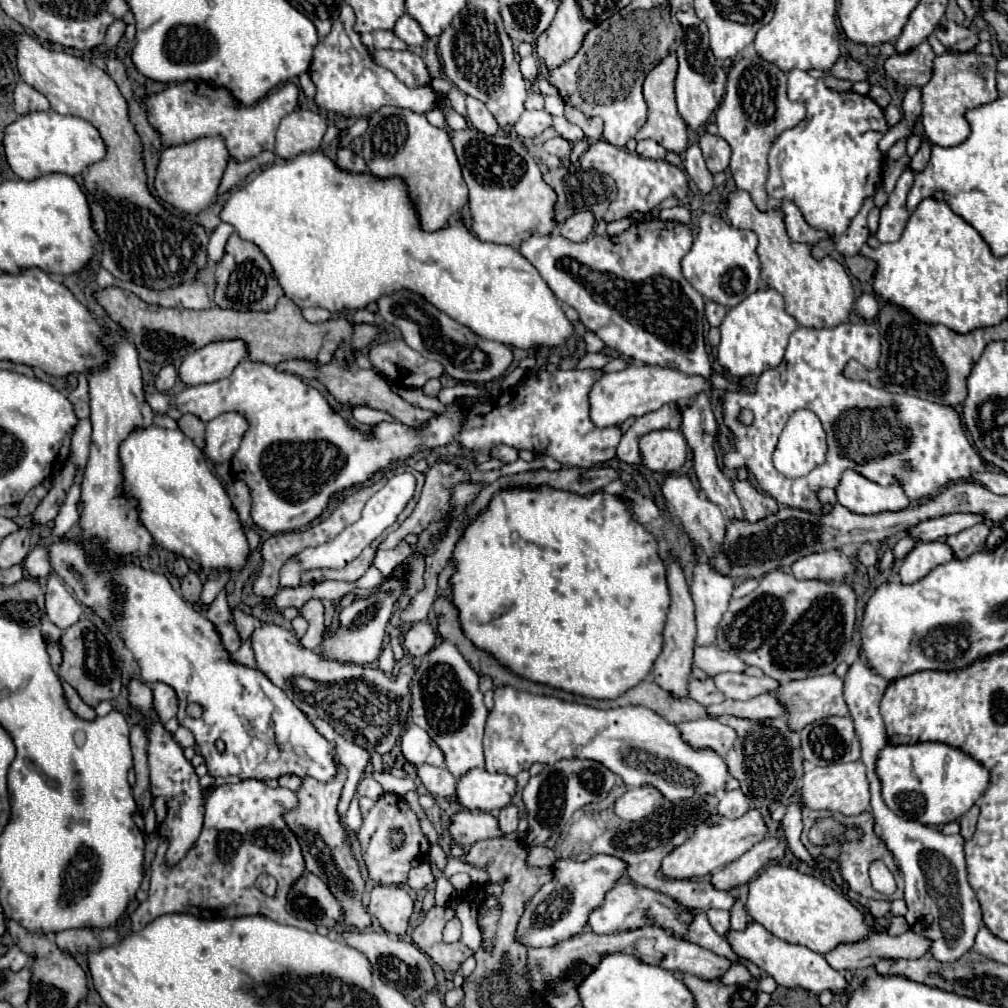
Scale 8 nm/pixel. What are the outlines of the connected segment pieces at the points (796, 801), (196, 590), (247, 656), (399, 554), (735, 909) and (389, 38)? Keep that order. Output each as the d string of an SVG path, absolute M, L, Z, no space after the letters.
M796 790L796 794L790 796L788 800L788 806L786 806L786 816L782 818L782 828L784 828L784 836L786 836L786 842L788 842L788 848L790 852L804 864L808 864L813 869L815 867L815 861L806 848L802 846L800 842L800 832L802 832L802 816L800 816L800 792Z
M192 570L188 576L184 576L182 580L182 598L188 602L188 604L196 604L198 598L200 598L200 592L202 592L202 582L198 578L198 574Z
M250 640L244 642L244 644L240 646L240 650L236 650L236 652L232 654L232 662L234 662L234 664L248 666L248 668L254 668L254 666L256 666L254 652L252 652L252 648L250 648Z
M402 542L396 550L380 550L376 552L376 560L374 560L374 566L380 566L380 572L384 576L390 576L394 566L406 556L406 550L408 550L408 544Z
M736 898L734 904L732 904L732 908L730 908L730 926L734 930L744 930L746 924L748 924L748 914L746 914L746 910L744 910L742 904L744 902L740 898Z
M376 30L374 36L374 48L386 48L386 50L408 50L408 46L390 30Z

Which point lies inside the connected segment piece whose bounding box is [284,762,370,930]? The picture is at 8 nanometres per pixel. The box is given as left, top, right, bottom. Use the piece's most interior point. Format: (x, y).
(314, 820)

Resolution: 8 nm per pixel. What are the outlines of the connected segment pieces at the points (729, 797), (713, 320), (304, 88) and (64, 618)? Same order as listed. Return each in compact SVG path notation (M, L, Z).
M732 790L732 792L724 792L718 804L718 812L730 820L740 818L742 814L746 814L750 810L750 804L746 800L746 796L740 790Z
M706 302L706 318L710 322L710 326L720 326L722 320L726 316L726 308L714 302Z
M300 74L298 76L299 88L307 99L313 99L316 93L316 87L310 78L310 74Z
M50 574L46 582L46 616L54 622L60 630L66 630L74 622L78 622L82 614L82 606L76 598L68 592L62 580L56 574Z

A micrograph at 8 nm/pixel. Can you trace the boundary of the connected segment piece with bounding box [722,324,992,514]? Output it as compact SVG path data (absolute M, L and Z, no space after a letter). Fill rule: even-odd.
M840 324L822 330L800 326L790 336L784 362L776 370L766 370L756 380L754 392L746 390L746 380L738 380L740 388L736 392L726 392L722 424L730 430L734 448L722 456L722 464L730 470L744 466L756 478L760 490L778 504L816 514L824 512L818 500L820 488L836 488L844 470L860 472L880 486L898 482L910 500L930 498L950 482L972 480L974 472L992 472L992 464L988 464L966 438L954 408L908 394L888 394L868 382L848 380L842 368L850 358L856 358L860 364L880 360L880 332L876 326ZM742 408L754 414L752 426L738 422ZM800 408L808 408L820 418L826 432L828 456L826 462L816 466L808 476L792 480L776 472L772 452L786 420Z

